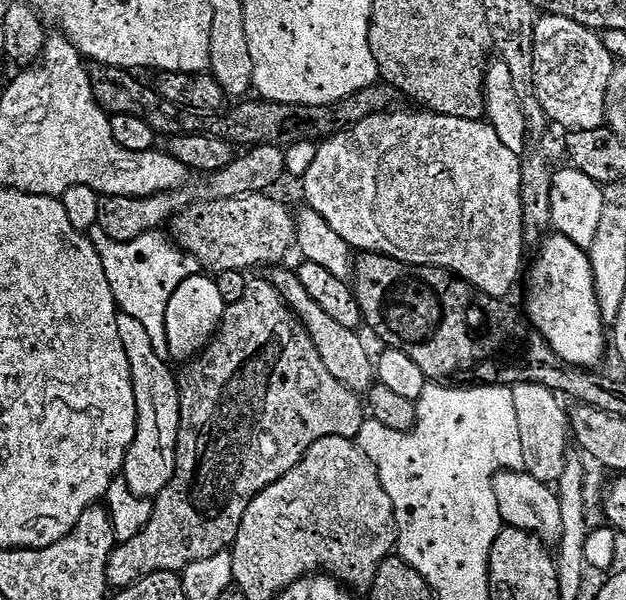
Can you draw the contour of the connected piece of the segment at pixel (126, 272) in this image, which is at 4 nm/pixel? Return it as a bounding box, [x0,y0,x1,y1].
[89,227,200,356]

